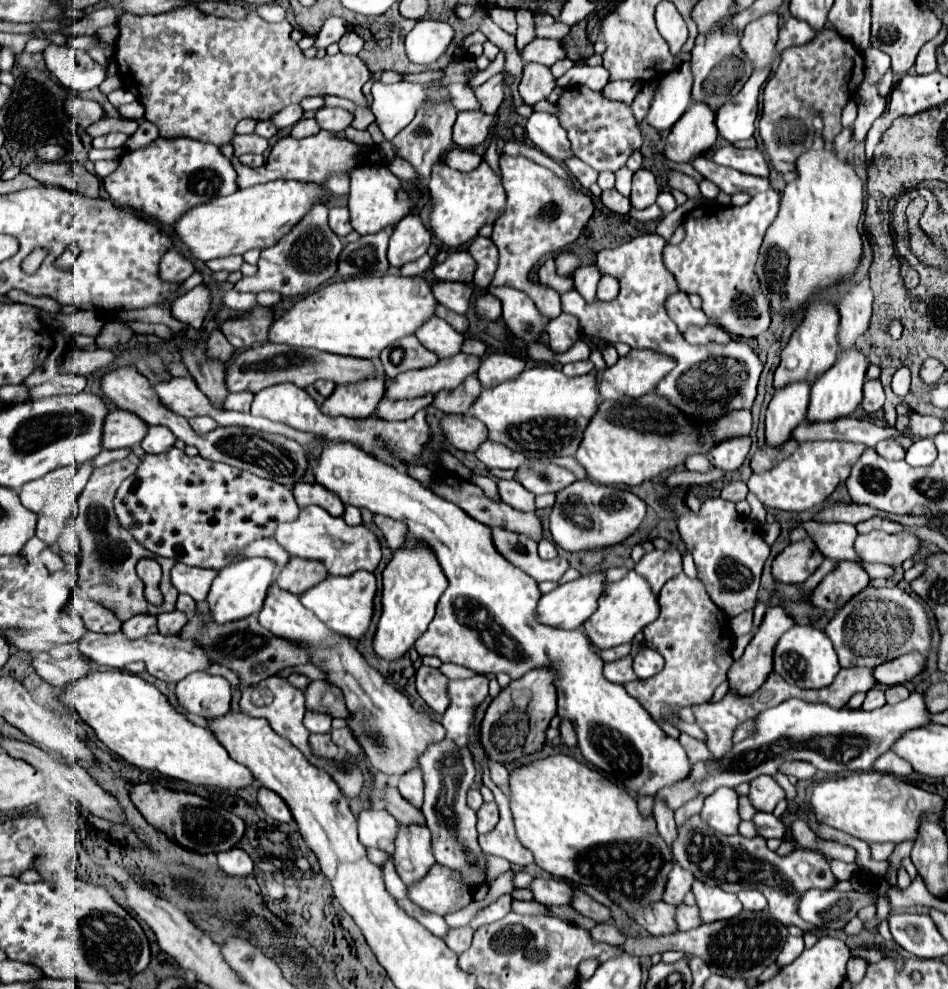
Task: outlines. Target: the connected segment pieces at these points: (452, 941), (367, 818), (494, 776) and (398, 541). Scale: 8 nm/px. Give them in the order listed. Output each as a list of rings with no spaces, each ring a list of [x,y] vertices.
[[[465,926],[465,928],[455,928],[455,930],[449,930],[449,936],[445,938],[445,944],[447,944],[453,952],[461,954],[461,952],[465,952],[465,950],[469,948],[471,936],[473,936],[473,932],[471,932],[469,926]]]
[[[363,810],[357,822],[361,844],[393,854],[393,836],[397,832],[397,820],[393,816],[385,810]]]
[[[487,758],[487,766],[489,766],[489,774],[491,774],[491,780],[503,790],[503,794],[507,794],[507,778],[509,778],[509,772],[503,764],[499,764],[497,760],[491,760]]]
[[[375,514],[373,522],[375,522],[375,526],[383,532],[385,540],[387,540],[387,544],[389,544],[389,548],[391,548],[393,552],[405,542],[405,536],[409,534],[409,530],[407,530],[405,524],[397,522],[397,520],[391,520],[391,518],[387,518],[387,516]]]

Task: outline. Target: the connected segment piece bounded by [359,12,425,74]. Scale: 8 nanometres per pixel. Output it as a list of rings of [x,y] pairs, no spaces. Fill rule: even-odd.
[[[397,12],[397,28],[393,32],[393,42],[387,50],[381,50],[381,48],[375,48],[371,52],[361,52],[361,60],[367,64],[367,68],[373,72],[373,74],[379,74],[379,72],[385,72],[385,70],[393,70],[393,72],[399,72],[399,74],[407,74],[407,72],[421,72],[425,70],[423,66],[415,66],[407,60],[405,56],[405,48],[403,48],[403,38],[405,34],[415,26],[415,20],[407,20],[403,18],[399,12]]]

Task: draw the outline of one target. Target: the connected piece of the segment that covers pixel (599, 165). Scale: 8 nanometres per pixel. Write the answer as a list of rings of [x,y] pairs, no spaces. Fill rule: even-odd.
[[[585,86],[567,88],[559,104],[561,104],[559,122],[567,130],[567,138],[571,142],[575,156],[583,160],[587,166],[591,166],[593,170],[617,172],[625,164],[629,154],[641,148],[643,138],[627,104],[611,102],[603,98],[601,92],[593,92]]]

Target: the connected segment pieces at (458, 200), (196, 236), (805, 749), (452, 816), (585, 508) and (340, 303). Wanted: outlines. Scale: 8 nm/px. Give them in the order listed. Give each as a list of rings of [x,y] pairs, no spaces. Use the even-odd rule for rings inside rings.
[[[481,162],[479,168],[467,174],[453,170],[447,164],[437,164],[427,188],[431,194],[431,232],[437,240],[451,248],[459,248],[477,238],[479,228],[483,224],[493,224],[505,208],[505,192],[501,186],[501,178],[495,176],[487,162]]]
[[[273,180],[267,184],[259,184],[253,188],[245,188],[245,190],[237,190],[231,196],[225,198],[217,198],[211,200],[207,204],[199,204],[195,208],[191,208],[189,212],[185,212],[175,224],[175,236],[189,248],[191,256],[197,260],[213,260],[213,258],[221,258],[221,256],[233,256],[233,254],[245,254],[251,248],[269,248],[273,246],[281,236],[285,236],[285,232],[289,232],[289,228],[293,228],[293,224],[297,224],[297,220],[311,208],[311,204],[315,204],[317,200],[325,200],[325,192],[321,186],[317,184],[309,184],[309,182],[293,182],[293,180]]]
[[[911,692],[907,700],[895,706],[885,704],[883,708],[873,712],[851,708],[837,710],[829,704],[789,698],[779,706],[759,712],[755,718],[755,730],[745,740],[733,744],[725,756],[691,764],[687,778],[671,784],[669,788],[661,788],[653,798],[661,798],[671,810],[677,810],[699,794],[709,796],[721,786],[735,788],[743,782],[751,782],[761,774],[775,776],[785,758],[811,762],[815,768],[827,774],[867,772],[871,770],[873,760],[877,760],[881,752],[887,752],[893,740],[901,736],[901,732],[907,732],[909,728],[919,728],[921,724],[929,724],[921,692]]]
[[[441,740],[431,744],[427,752],[421,754],[421,768],[425,780],[425,804],[421,808],[425,816],[425,824],[431,830],[431,852],[435,862],[461,874],[463,884],[473,890],[479,890],[483,882],[487,882],[487,860],[477,842],[477,816],[465,802],[467,790],[475,778],[475,764],[469,750],[461,752],[453,748],[449,740]]]
[[[577,480],[557,492],[549,514],[549,530],[557,546],[567,552],[585,552],[601,544],[621,544],[645,518],[645,502],[617,486],[601,486],[591,480]]]
[[[363,276],[339,280],[299,300],[269,326],[267,342],[293,348],[317,348],[321,352],[377,360],[381,350],[395,340],[413,334],[429,316],[437,300],[425,278]]]

